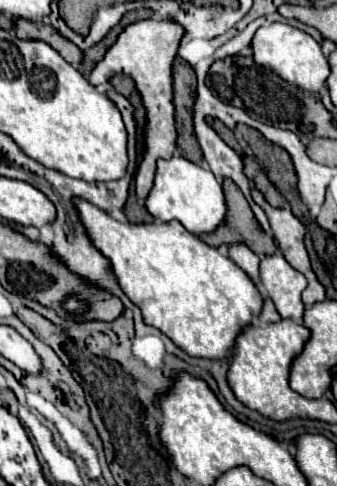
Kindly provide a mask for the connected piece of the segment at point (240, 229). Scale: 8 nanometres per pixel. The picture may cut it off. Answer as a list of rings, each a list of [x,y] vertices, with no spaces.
[[[224,179],[222,189],[224,189],[226,209],[228,209],[226,219],[212,233],[202,233],[198,235],[198,239],[202,239],[206,245],[212,247],[218,247],[222,243],[232,243],[232,241],[244,241],[256,255],[274,253],[278,247],[274,245],[272,235],[260,231],[250,211],[250,205],[246,203],[238,185],[232,179]]]

